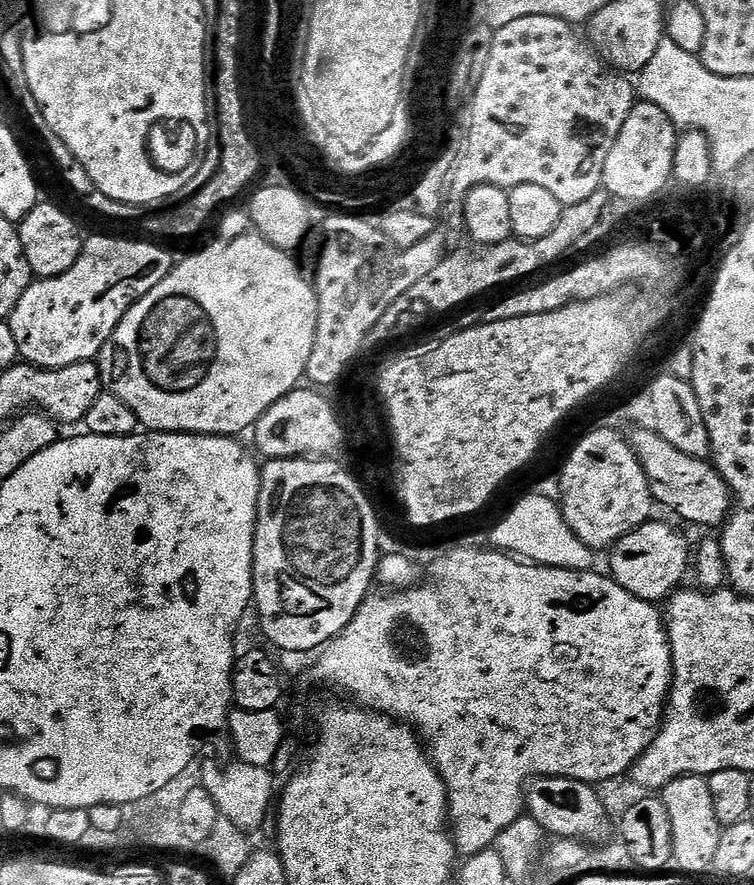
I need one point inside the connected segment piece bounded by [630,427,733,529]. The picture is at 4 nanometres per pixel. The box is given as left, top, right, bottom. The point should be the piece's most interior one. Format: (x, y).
(691, 488)

